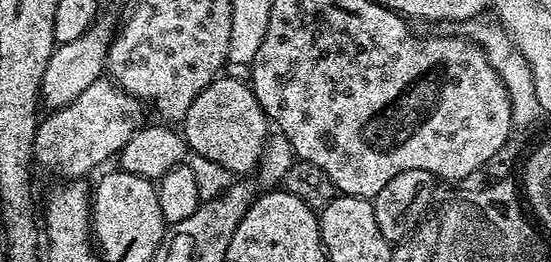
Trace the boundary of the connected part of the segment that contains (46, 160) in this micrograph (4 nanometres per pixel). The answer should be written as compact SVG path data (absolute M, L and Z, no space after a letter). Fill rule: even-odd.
M100 78L93 82L93 86L88 86L73 102L69 102L64 108L56 108L50 113L51 117L40 119L39 129L35 135L35 160L43 168L48 168L51 172L63 176L59 178L87 178L94 168L102 169L107 159L118 157L119 152L137 134L137 130L143 127L145 117L143 117L145 105L142 100L135 96L130 96L123 88L119 87L110 78Z

